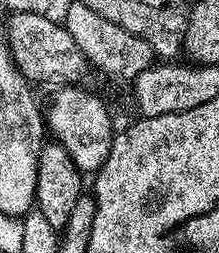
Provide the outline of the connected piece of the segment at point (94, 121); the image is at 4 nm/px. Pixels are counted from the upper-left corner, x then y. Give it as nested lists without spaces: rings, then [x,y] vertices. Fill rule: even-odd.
[[[63,85],[45,107],[45,127],[50,138],[59,143],[73,157],[73,165],[84,173],[94,173],[109,157],[113,130],[111,115],[107,112],[107,103],[99,95],[86,91],[83,85]]]

